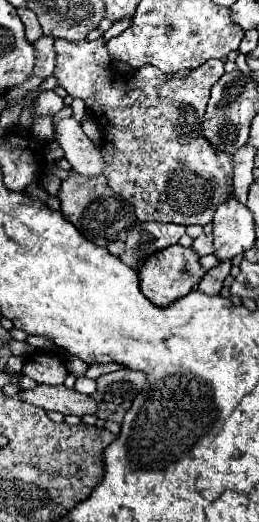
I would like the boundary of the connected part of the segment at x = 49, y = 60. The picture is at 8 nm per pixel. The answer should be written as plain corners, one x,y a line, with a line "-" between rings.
41,35
37,41
33,41
35,47
35,69
33,75
47,79
53,75
55,69
55,47
53,47
53,37

